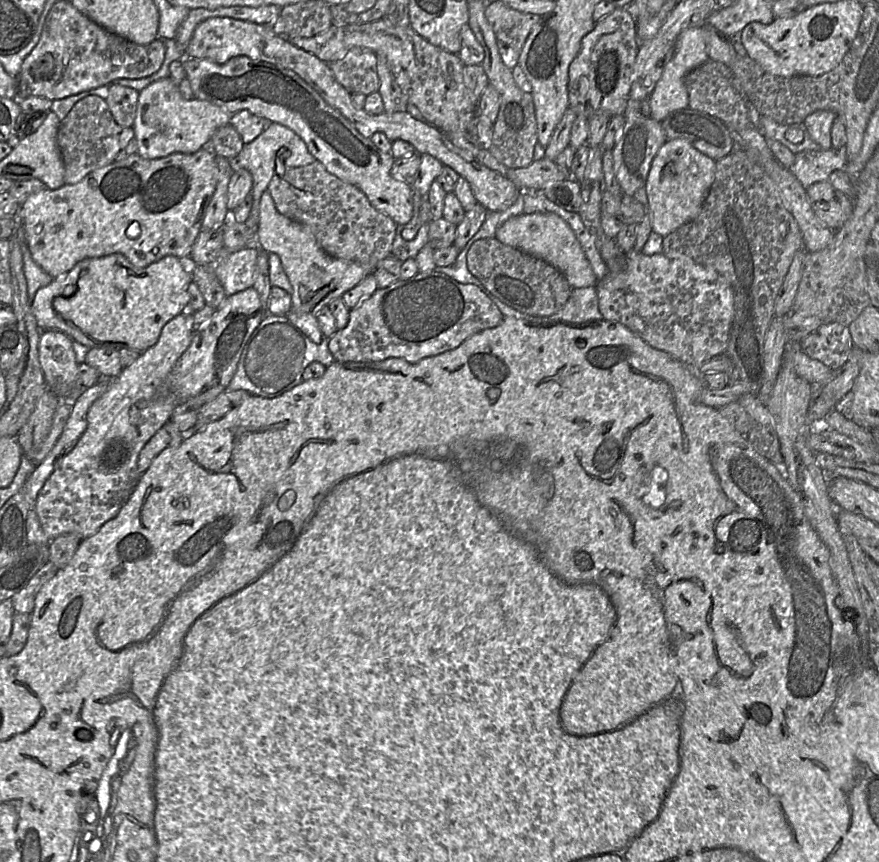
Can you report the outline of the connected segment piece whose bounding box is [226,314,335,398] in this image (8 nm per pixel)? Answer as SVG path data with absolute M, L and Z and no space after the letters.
M267 314L247 341L238 361L236 371L226 389L231 391L243 390L249 394L264 398L276 398L303 381L302 374L310 363L319 362L325 367L332 365L335 359L329 351L328 340L329 338L323 335L322 341L316 344L295 327L286 316Z

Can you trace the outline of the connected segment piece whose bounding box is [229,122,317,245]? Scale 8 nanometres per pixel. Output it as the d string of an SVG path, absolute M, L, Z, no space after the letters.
M270 122L268 127L258 137L252 142L244 144L242 151L236 157L229 159L229 161L234 172L246 169L252 175L253 186L251 194L253 203L250 215L245 223L252 232L252 243L256 243L257 245L260 198L262 193L268 190L267 187L272 177L277 174L277 164L283 164L281 171L285 171L289 168L309 165L317 160L309 152L306 143L291 129L281 124Z

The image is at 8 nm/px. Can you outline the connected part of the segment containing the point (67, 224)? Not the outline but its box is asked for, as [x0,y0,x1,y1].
[17,146,218,278]

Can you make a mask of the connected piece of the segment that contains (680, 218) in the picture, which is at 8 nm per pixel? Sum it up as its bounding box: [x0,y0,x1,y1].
[645,139,716,237]

